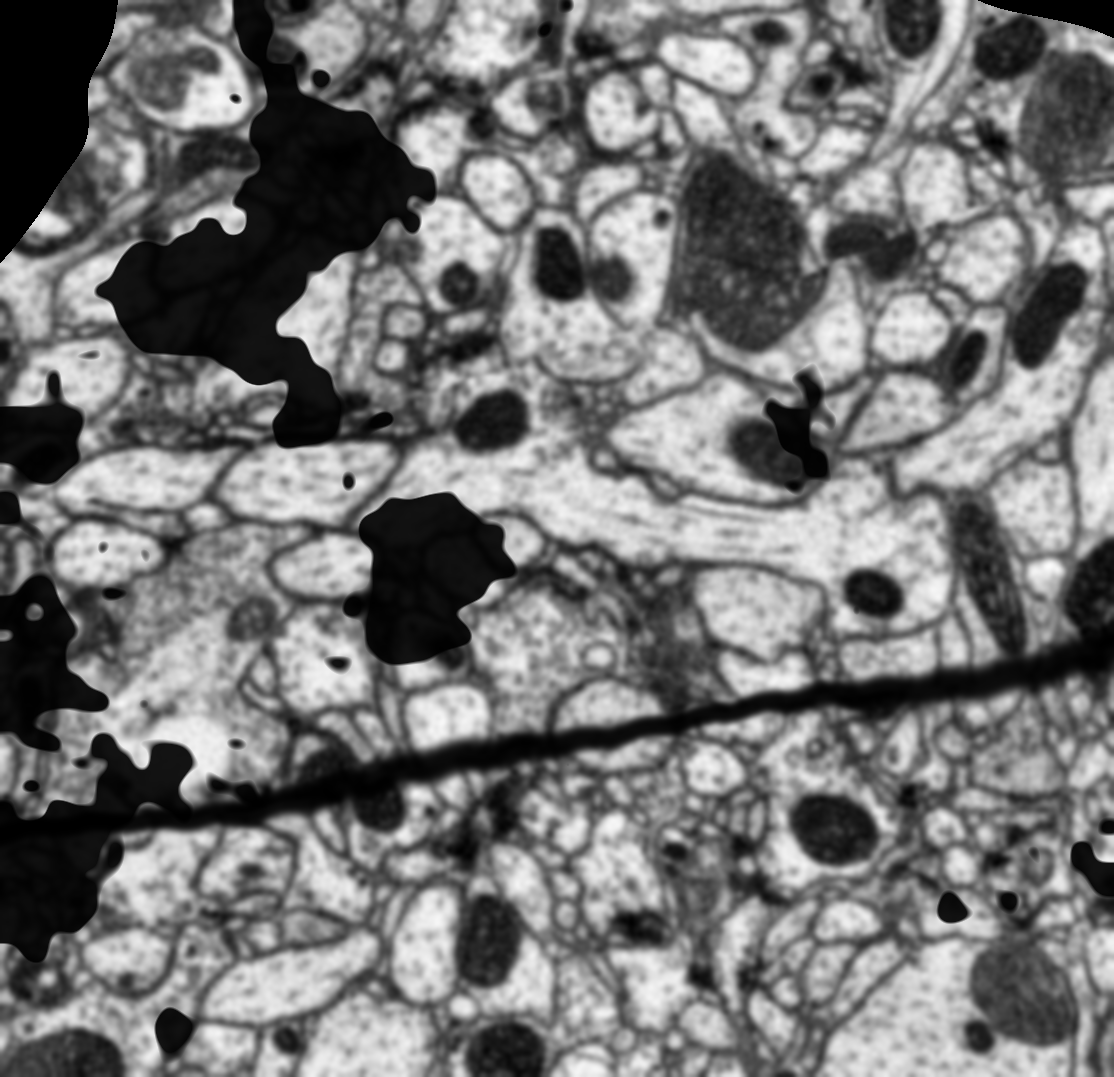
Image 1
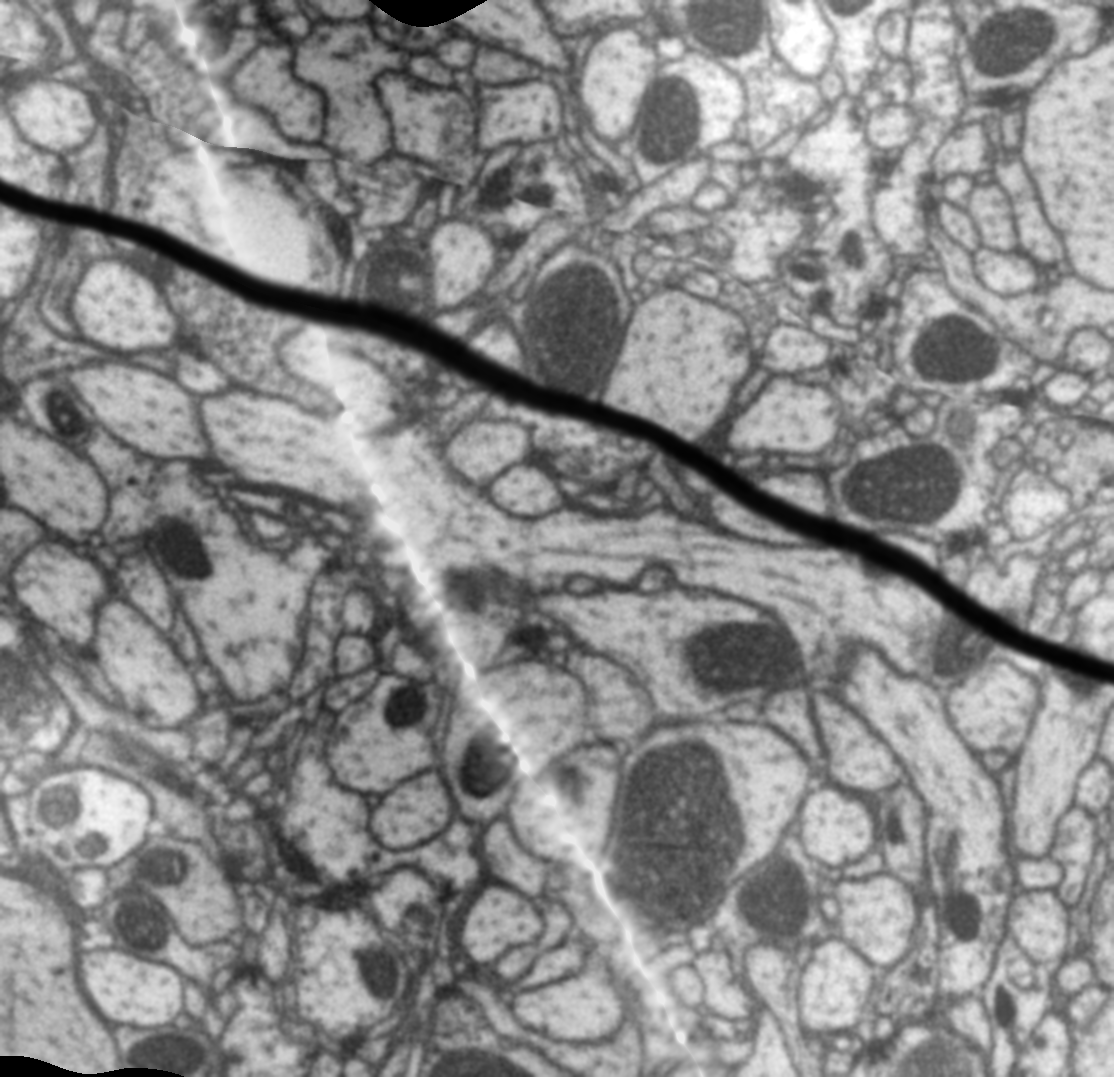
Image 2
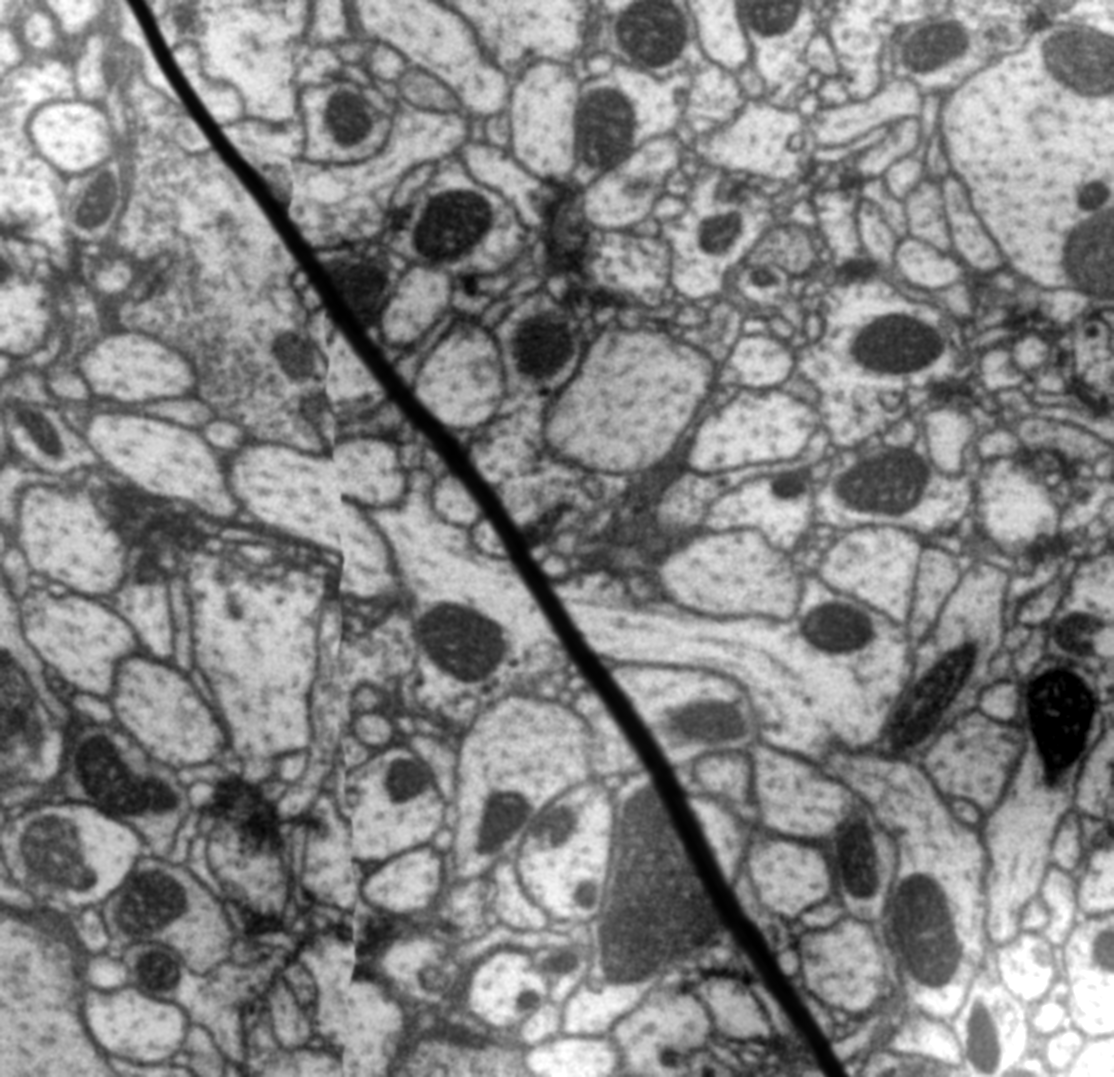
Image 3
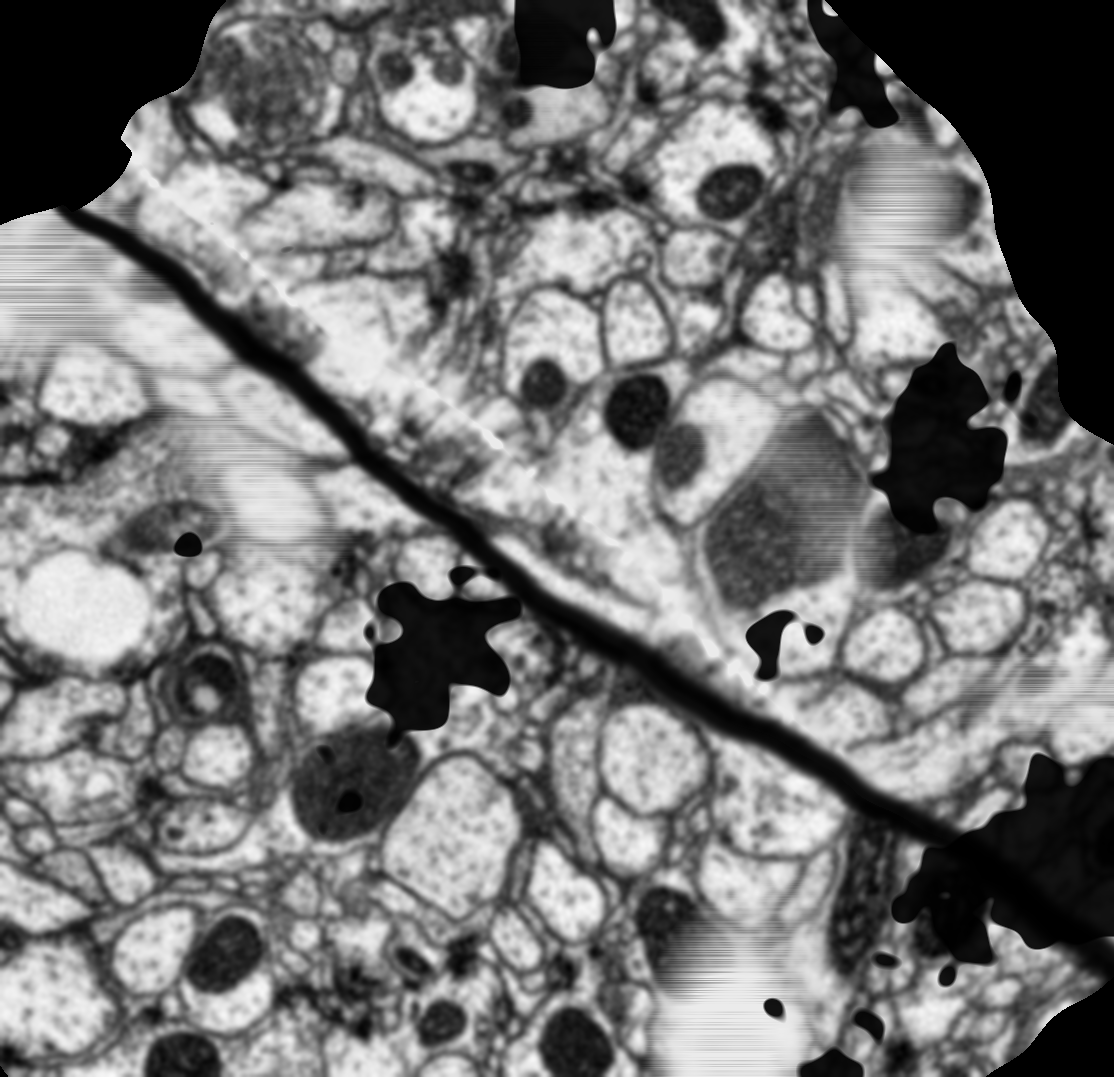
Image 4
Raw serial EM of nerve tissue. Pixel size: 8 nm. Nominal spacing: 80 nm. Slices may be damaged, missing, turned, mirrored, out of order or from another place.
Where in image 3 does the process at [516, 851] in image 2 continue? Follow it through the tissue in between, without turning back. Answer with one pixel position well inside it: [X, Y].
[513, 909]

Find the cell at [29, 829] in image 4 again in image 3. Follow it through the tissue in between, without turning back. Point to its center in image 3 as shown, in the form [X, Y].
[384, 64]

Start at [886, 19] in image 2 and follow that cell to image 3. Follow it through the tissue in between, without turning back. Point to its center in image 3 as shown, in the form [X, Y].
[818, 52]

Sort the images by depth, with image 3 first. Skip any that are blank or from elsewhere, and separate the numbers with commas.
3, 1, 2, 4

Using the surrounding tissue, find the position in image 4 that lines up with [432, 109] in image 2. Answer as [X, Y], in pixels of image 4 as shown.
[61, 794]

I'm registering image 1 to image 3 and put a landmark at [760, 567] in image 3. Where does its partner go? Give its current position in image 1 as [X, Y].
[782, 623]

